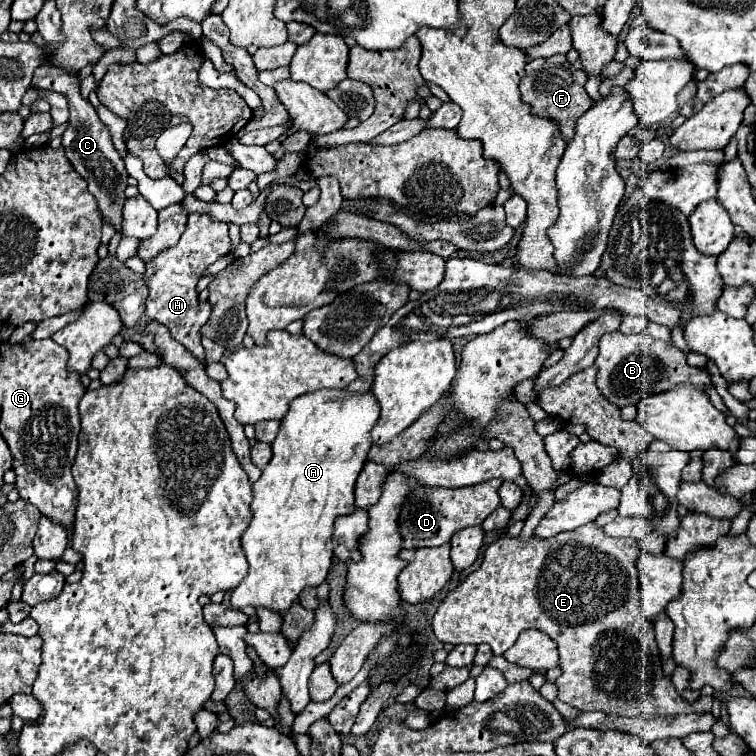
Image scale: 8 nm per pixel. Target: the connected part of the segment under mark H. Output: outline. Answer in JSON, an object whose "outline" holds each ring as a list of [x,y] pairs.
{"outline":[[[207,213],[189,214],[187,229],[181,235],[181,239],[177,241],[177,245],[161,251],[157,257],[153,257],[151,261],[145,263],[143,281],[149,289],[147,301],[145,301],[145,313],[139,319],[139,325],[135,325],[131,329],[127,325],[123,325],[119,335],[125,341],[135,341],[145,351],[161,357],[161,351],[155,345],[153,335],[145,333],[147,325],[151,321],[157,321],[157,323],[165,325],[169,329],[171,337],[175,341],[179,341],[199,363],[205,363],[205,349],[201,345],[201,327],[207,323],[211,309],[207,303],[199,301],[199,293],[195,287],[197,287],[197,281],[203,277],[205,269],[211,263],[215,263],[219,257],[225,257],[231,251],[231,239],[229,239],[227,229],[229,229],[227,223],[221,223]]]}

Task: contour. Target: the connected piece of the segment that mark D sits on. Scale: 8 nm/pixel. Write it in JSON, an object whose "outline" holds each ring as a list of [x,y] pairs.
{"outline":[[[489,479],[475,487],[459,487],[459,489],[443,489],[419,485],[415,491],[403,501],[399,511],[399,533],[403,537],[403,549],[419,549],[419,547],[439,547],[451,541],[451,535],[463,527],[481,525],[481,521],[497,509],[499,505],[499,487],[501,479]]]}

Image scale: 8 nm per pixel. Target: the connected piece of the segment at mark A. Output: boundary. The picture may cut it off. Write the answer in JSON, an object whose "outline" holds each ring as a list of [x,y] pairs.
{"outline":[[[321,389],[321,391],[313,391],[313,393],[307,393],[307,395],[301,395],[297,399],[293,399],[289,403],[289,411],[287,415],[281,419],[281,427],[279,427],[279,433],[277,437],[273,439],[271,443],[271,449],[273,449],[273,457],[271,461],[267,463],[267,467],[261,471],[261,477],[259,481],[253,485],[253,519],[251,519],[251,527],[245,531],[243,535],[243,551],[245,551],[245,557],[247,557],[247,563],[249,563],[249,571],[247,571],[247,577],[237,585],[237,589],[231,593],[231,605],[233,609],[241,609],[243,605],[253,605],[253,607],[267,607],[271,611],[289,611],[291,603],[299,599],[299,593],[305,589],[305,587],[317,587],[325,581],[327,573],[329,573],[329,567],[332,565],[333,551],[336,547],[336,543],[332,540],[333,533],[333,521],[341,515],[351,515],[355,505],[353,505],[353,489],[355,489],[355,481],[359,477],[359,471],[363,469],[363,465],[367,463],[367,451],[371,447],[371,429],[375,427],[379,419],[379,403],[373,395],[373,391],[365,391],[365,393],[351,393],[351,391],[339,391],[339,389]]]}

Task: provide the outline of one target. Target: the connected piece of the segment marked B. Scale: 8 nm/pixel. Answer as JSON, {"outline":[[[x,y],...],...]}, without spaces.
{"outline":[[[615,331],[615,333],[603,335],[599,339],[599,355],[595,359],[595,365],[599,367],[599,373],[597,373],[599,391],[617,407],[637,405],[639,399],[643,399],[645,395],[655,395],[659,391],[667,391],[683,383],[691,383],[703,391],[711,387],[711,377],[705,369],[689,367],[683,351],[679,351],[671,343],[657,341],[647,333],[623,335]]]}

